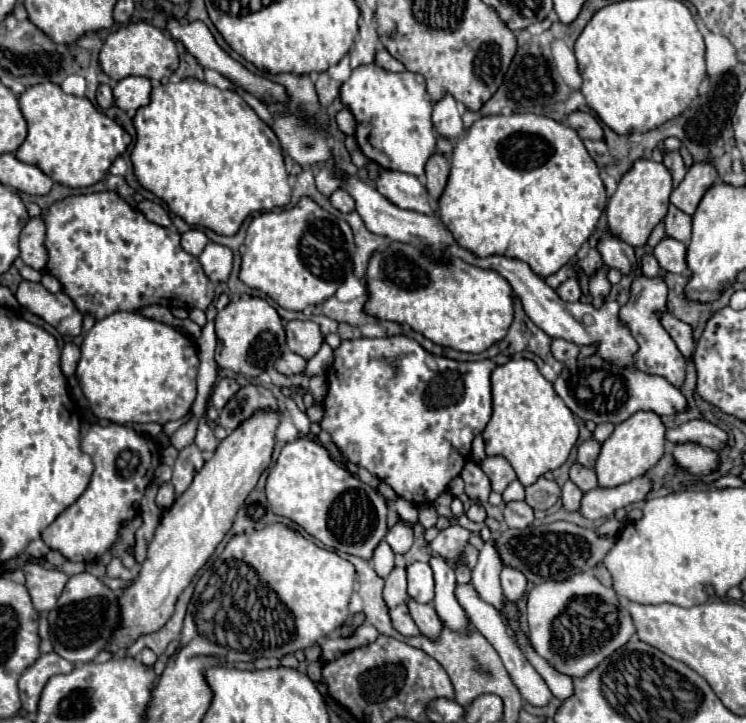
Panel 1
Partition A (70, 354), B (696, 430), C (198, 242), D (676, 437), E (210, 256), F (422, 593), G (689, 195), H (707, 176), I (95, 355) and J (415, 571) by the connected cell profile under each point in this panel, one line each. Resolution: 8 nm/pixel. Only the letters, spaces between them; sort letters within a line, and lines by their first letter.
A
B D
C
E
F J
G H
I

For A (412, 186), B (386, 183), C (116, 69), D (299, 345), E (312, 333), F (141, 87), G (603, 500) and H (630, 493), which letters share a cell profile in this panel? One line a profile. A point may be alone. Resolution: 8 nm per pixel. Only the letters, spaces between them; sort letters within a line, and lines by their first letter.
A B
C
D E
F
G H

